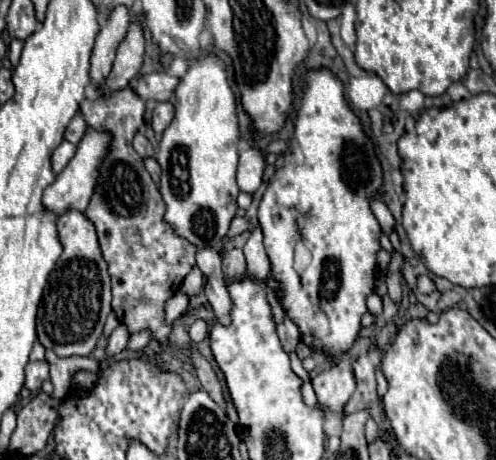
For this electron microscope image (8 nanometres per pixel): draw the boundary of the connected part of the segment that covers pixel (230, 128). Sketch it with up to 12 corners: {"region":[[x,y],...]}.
{"region":[[193,59],[155,157],[163,219],[197,249],[237,211],[225,65]]}

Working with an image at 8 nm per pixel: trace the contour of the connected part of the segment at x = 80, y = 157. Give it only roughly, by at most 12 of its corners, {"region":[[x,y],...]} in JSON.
{"region":[[87,131],[43,193],[45,211],[85,211],[105,135]]}

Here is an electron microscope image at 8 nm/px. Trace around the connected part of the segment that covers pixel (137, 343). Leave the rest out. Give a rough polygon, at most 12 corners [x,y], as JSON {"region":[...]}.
{"region":[[143,329],[131,335],[127,343],[129,349],[143,349],[153,341],[153,333]]}

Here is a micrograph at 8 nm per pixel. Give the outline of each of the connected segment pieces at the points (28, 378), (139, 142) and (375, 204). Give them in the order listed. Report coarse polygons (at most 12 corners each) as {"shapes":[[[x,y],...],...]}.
{"shapes":[[[35,361],[25,367],[25,387],[39,391],[49,377],[47,361]],[[141,133],[133,137],[133,149],[141,157],[153,157],[153,147]],[[371,199],[381,229],[389,235],[395,219],[381,199]]]}

